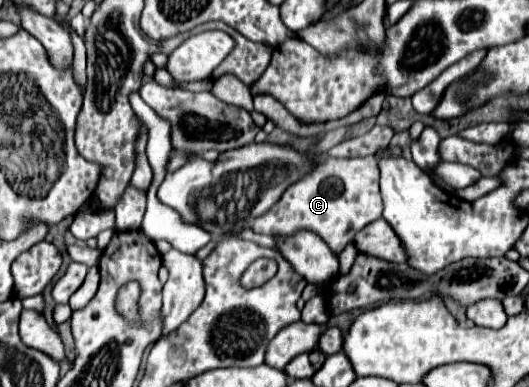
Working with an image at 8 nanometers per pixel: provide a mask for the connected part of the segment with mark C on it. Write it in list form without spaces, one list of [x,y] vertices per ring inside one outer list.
[[[376,155],[354,159],[326,157],[318,161],[306,177],[290,185],[270,213],[254,219],[252,231],[280,237],[292,237],[298,231],[314,231],[334,253],[340,253],[362,227],[378,217],[382,217],[382,197]]]

